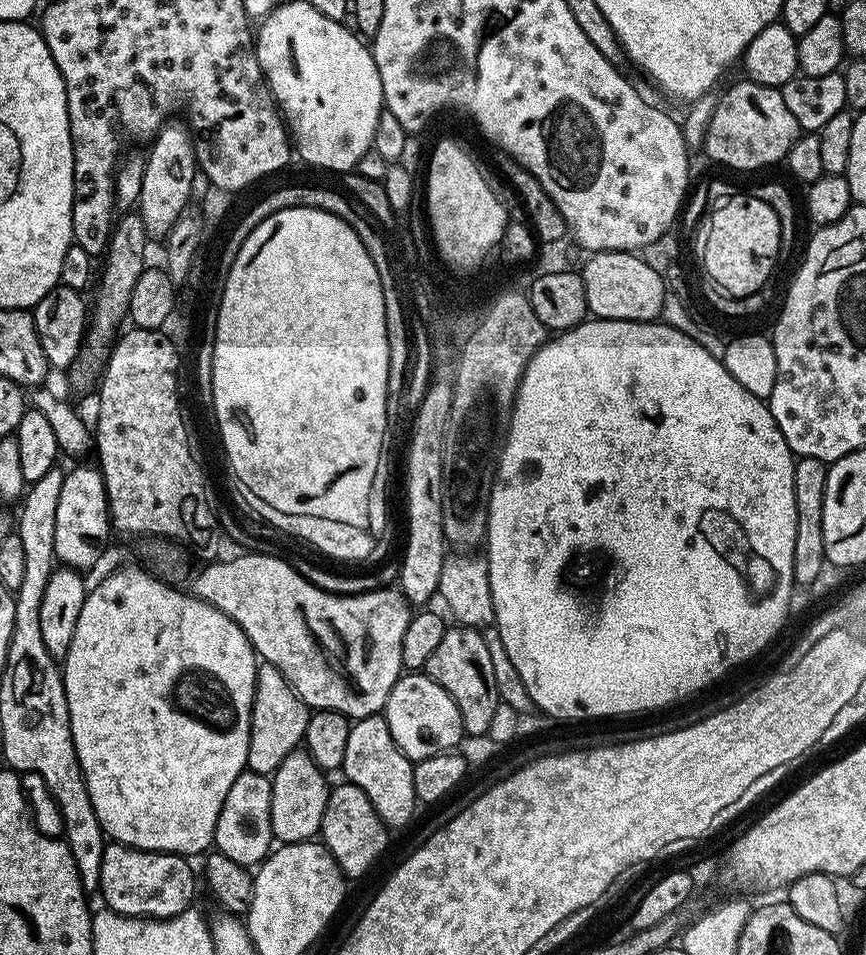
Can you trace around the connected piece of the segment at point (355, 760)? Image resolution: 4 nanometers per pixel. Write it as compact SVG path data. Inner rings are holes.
M382 714L367 716L352 724L350 738L346 738L343 779L358 786L370 798L374 810L389 829L402 827L418 807L413 767L413 761L394 742L394 734L390 734L390 726Z

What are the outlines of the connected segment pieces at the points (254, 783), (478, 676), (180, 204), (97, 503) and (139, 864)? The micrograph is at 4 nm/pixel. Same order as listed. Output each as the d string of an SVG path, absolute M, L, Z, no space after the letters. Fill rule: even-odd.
M241 772L238 778L234 778L234 786L230 786L230 794L226 794L226 802L222 802L222 810L216 823L215 847L226 854L226 858L234 858L234 862L245 866L259 865L274 844L271 813L271 779L257 772Z
M449 627L442 634L442 642L438 642L434 654L423 666L423 671L458 706L458 714L462 714L462 726L469 737L487 737L490 721L494 719L494 710L498 710L501 698L494 686L494 661L490 658L490 650L486 646L486 638L479 627Z
M165 123L156 133L151 141L151 144L153 143L152 149L147 149L144 162L138 211L149 237L152 238L156 238L156 236L167 237L168 231L174 226L174 222L187 209L184 207L187 206L188 200L193 199L191 182L198 170L194 136L187 123L172 123Z
M80 462L77 468L68 468L62 482L62 494L58 498L58 515L54 522L54 550L57 561L63 567L85 570L92 568L100 560L104 547L108 544L110 517L108 515L108 495L104 489L104 475L99 467L92 468L88 462Z
M115 842L105 843L102 854L102 878L100 892L104 896L103 903L124 916L142 916L164 920L168 916L182 914L187 908L193 907L192 895L198 888L198 876L192 873L192 868L185 857L175 852L143 852L140 848L129 848L126 844Z

